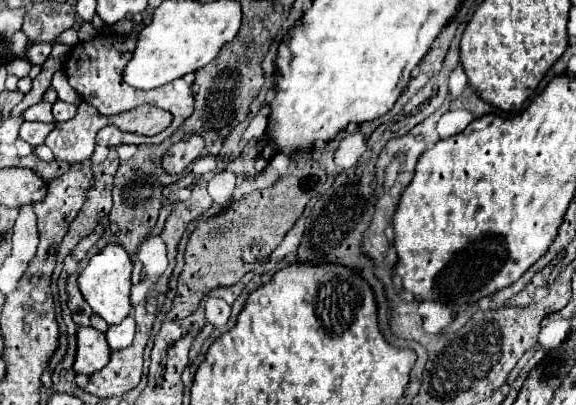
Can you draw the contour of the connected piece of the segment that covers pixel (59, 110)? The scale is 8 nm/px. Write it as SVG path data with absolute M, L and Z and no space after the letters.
M57 100L53 104L53 118L55 118L55 122L67 122L75 114L77 114L77 106L73 106L73 104L67 104L67 102L61 102L61 100Z

